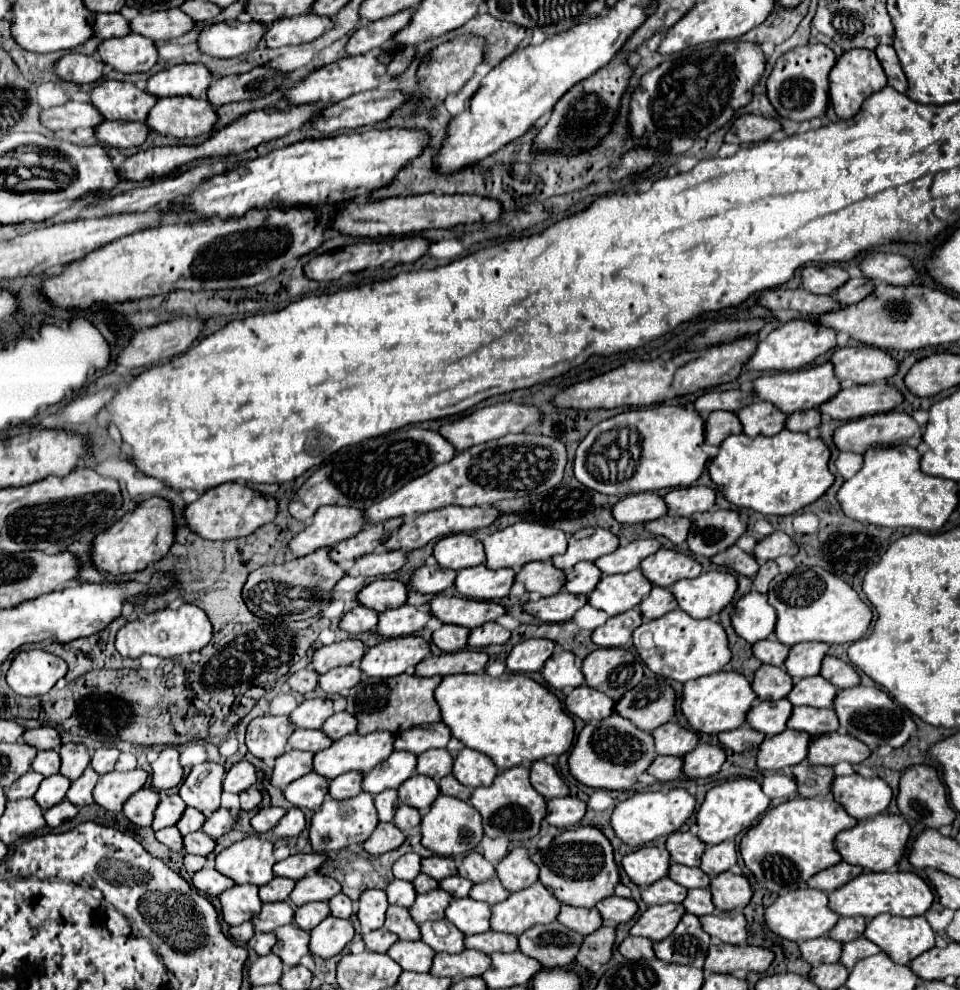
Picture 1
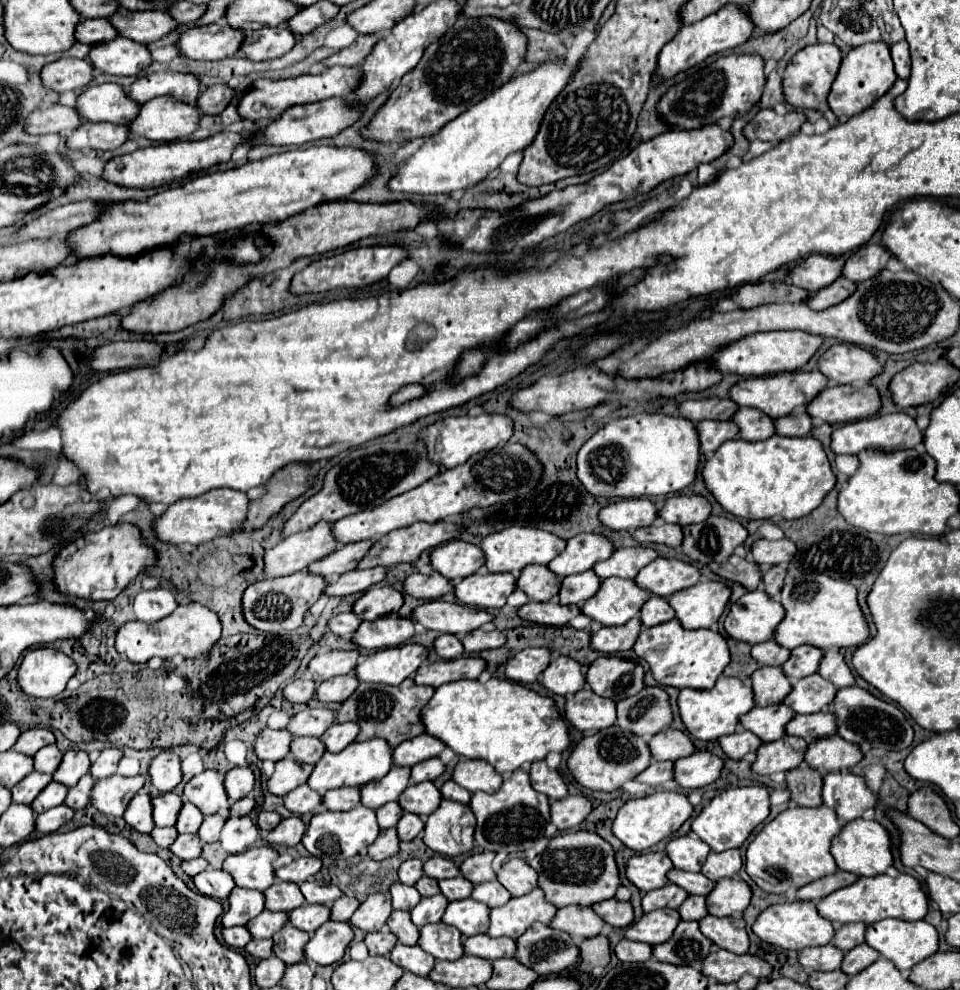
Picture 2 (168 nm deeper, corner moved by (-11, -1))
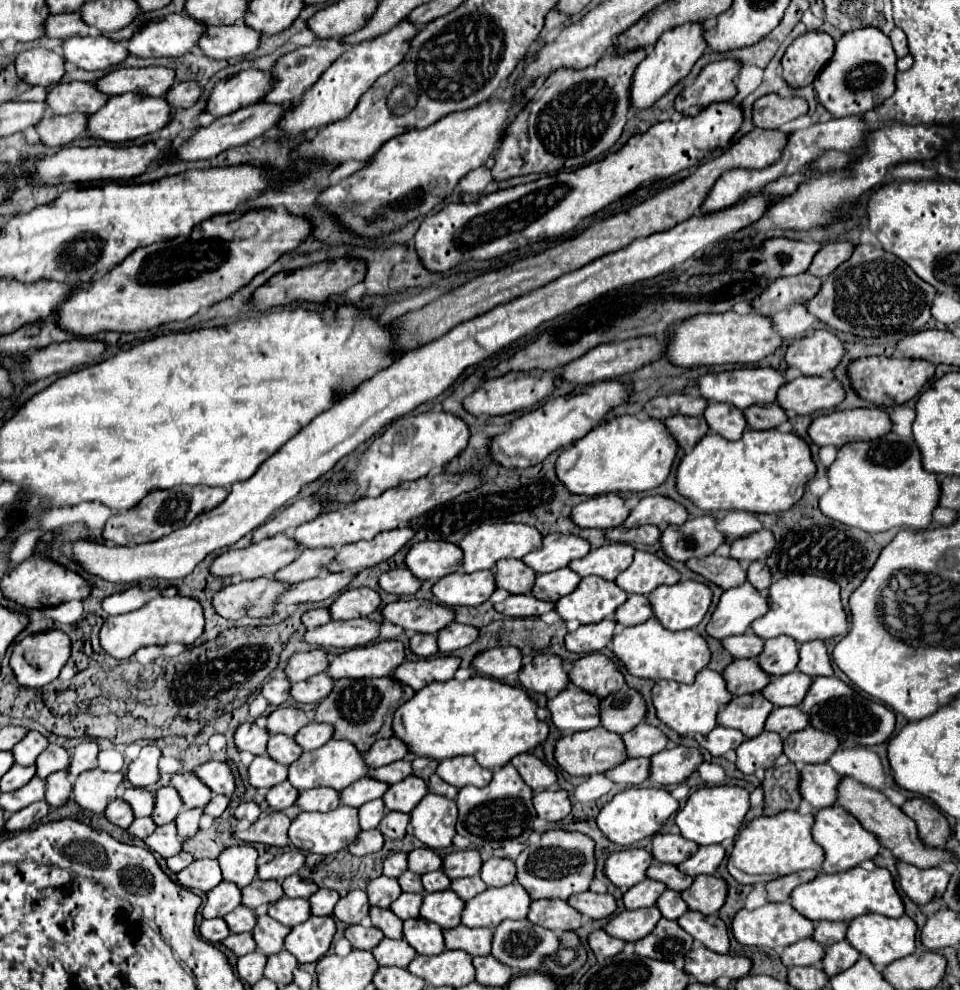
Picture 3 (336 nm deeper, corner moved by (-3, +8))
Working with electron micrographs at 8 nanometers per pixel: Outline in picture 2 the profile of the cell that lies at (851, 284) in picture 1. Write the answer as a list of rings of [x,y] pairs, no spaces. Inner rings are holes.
[[[836,279],[832,285],[824,287],[822,291],[818,291],[810,301],[808,301],[808,307],[812,307],[814,311],[820,311],[820,309],[828,309],[836,303],[842,303],[844,299],[848,299],[848,295],[852,295],[852,291],[856,289],[856,283],[852,283],[850,279]]]

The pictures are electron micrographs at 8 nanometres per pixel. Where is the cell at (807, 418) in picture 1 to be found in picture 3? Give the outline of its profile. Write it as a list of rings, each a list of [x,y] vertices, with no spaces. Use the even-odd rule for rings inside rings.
[[[760,404],[760,406],[750,406],[748,410],[744,410],[746,422],[752,430],[768,430],[768,428],[776,428],[780,422],[788,420],[786,412],[776,404]]]

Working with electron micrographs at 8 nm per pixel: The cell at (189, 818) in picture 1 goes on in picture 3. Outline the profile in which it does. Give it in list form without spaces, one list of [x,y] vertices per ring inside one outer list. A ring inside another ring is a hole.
[[[164,786],[164,788],[156,790],[154,810],[152,810],[150,818],[158,826],[172,822],[180,810],[182,810],[182,802],[180,802],[180,796],[176,794],[176,790],[172,786]]]

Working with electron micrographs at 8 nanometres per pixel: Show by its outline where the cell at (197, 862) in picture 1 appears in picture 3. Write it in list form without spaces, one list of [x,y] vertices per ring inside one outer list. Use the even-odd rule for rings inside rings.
[[[180,852],[180,854],[172,856],[172,858],[168,858],[166,862],[168,862],[168,868],[170,868],[172,872],[180,872],[180,870],[184,870],[192,860],[194,860],[192,854],[188,854],[188,852]]]

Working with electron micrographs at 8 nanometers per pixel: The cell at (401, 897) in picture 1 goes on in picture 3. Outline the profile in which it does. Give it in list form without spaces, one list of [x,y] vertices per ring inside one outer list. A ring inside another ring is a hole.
[[[380,876],[376,880],[372,880],[366,888],[368,894],[368,904],[370,906],[378,906],[378,908],[388,908],[398,896],[400,896],[400,886],[396,878],[386,878]]]

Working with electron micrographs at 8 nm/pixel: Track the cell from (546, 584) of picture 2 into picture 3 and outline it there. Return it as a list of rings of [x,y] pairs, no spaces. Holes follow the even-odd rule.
[[[500,560],[494,566],[496,586],[510,594],[530,594],[534,586],[536,572],[528,568],[522,560]]]

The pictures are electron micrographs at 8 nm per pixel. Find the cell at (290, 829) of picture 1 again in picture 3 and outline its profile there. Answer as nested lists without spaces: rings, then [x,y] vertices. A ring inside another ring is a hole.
[[[272,812],[268,816],[260,816],[246,830],[236,830],[234,838],[248,844],[260,842],[266,846],[284,848],[288,846],[288,828],[290,828],[290,818],[284,812]]]

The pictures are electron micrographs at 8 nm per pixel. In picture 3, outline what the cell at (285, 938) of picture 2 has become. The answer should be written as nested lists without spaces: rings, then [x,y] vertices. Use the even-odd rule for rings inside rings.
[[[262,914],[256,920],[256,928],[252,930],[252,936],[256,940],[256,946],[266,956],[270,956],[270,954],[278,954],[284,948],[284,938],[288,932],[290,932],[290,928],[282,926],[274,918],[270,918],[268,914]]]

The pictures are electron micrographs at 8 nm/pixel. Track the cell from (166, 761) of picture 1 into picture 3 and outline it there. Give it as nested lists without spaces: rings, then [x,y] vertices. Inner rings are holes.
[[[144,746],[140,750],[138,758],[134,762],[130,762],[128,772],[126,772],[126,780],[136,788],[146,788],[146,786],[156,784],[160,778],[158,758],[160,758],[158,746]]]

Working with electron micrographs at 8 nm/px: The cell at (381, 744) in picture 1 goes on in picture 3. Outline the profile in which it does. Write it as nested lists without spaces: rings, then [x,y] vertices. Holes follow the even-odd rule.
[[[330,740],[324,746],[312,750],[312,752],[302,752],[302,756],[290,764],[288,768],[288,782],[298,790],[310,790],[310,788],[318,788],[318,786],[326,786],[326,788],[334,788],[336,792],[344,790],[346,786],[350,786],[352,782],[364,778],[368,772],[368,766],[362,760],[362,754],[352,746],[352,742],[346,740]]]

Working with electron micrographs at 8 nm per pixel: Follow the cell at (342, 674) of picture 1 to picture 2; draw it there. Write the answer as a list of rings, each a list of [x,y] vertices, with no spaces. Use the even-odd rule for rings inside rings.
[[[348,673],[342,677],[332,677],[318,685],[316,697],[322,703],[344,703],[344,699],[348,699],[352,695],[352,691],[356,691],[358,683],[360,681],[356,679],[354,673]]]

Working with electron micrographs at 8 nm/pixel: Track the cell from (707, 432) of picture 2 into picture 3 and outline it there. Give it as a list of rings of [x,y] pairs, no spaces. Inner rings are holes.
[[[672,416],[662,420],[672,438],[676,438],[678,448],[684,452],[690,452],[704,434],[708,434],[708,424],[704,418],[692,418],[692,416]]]

